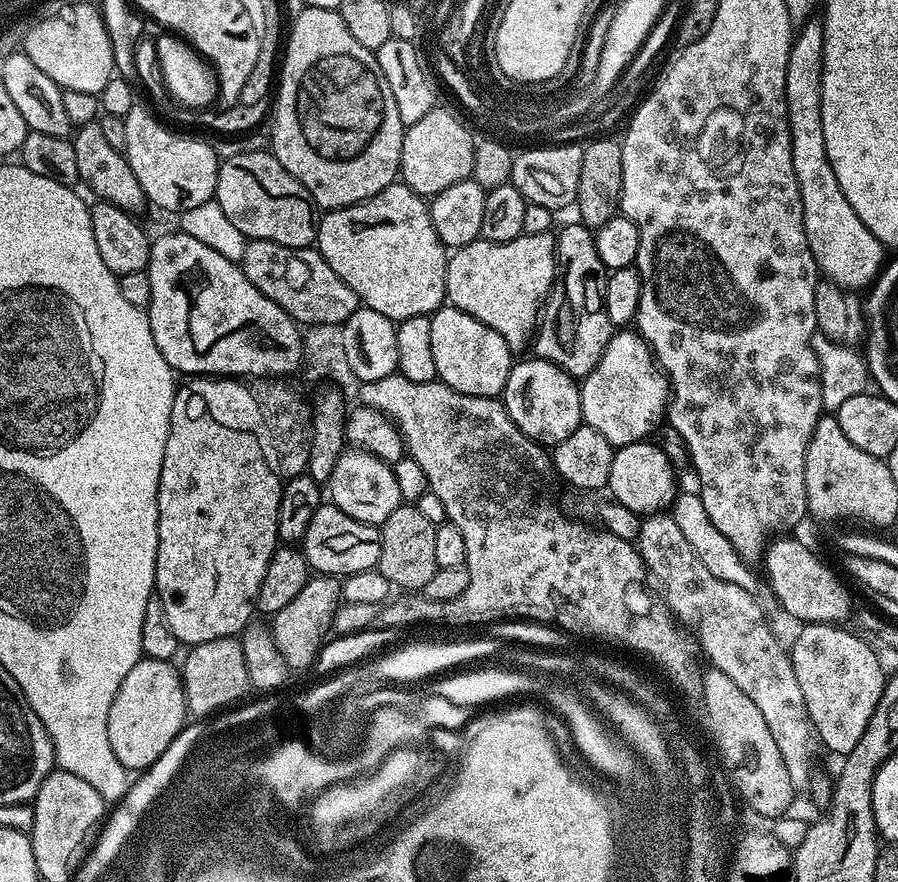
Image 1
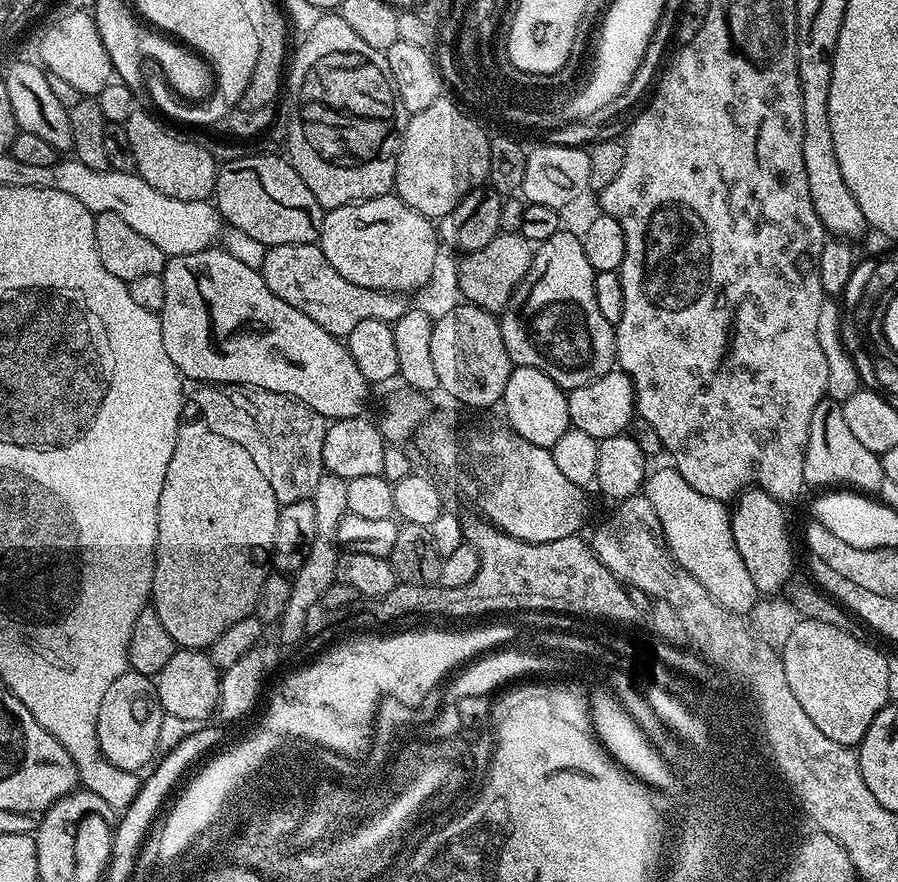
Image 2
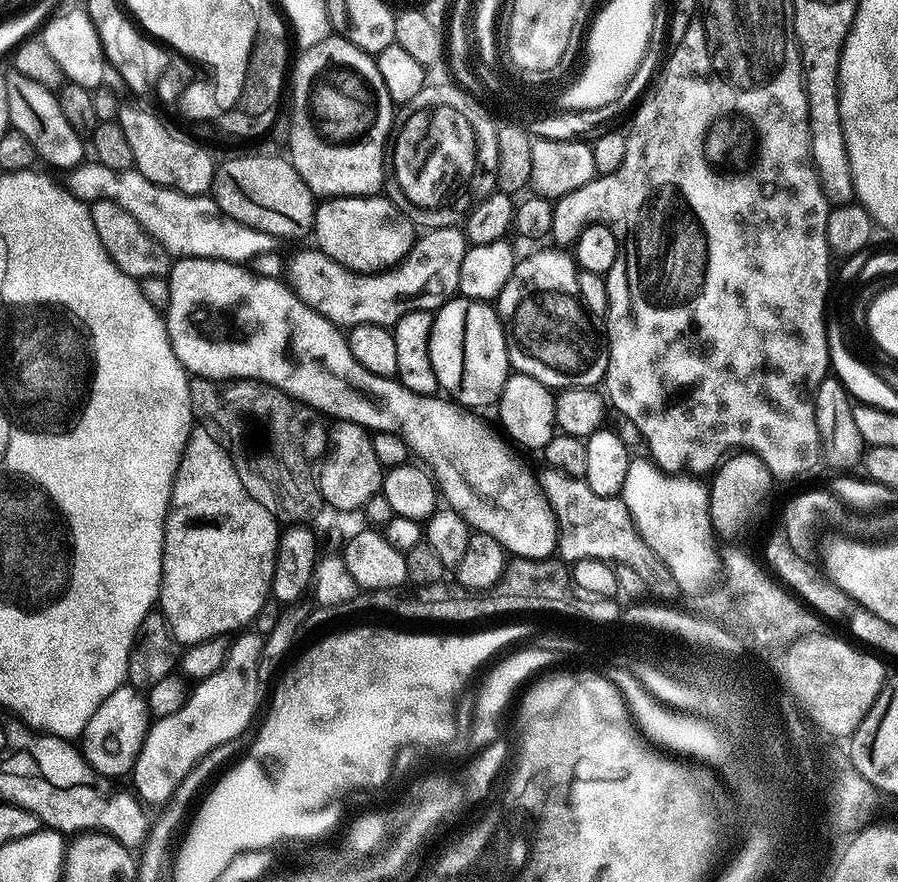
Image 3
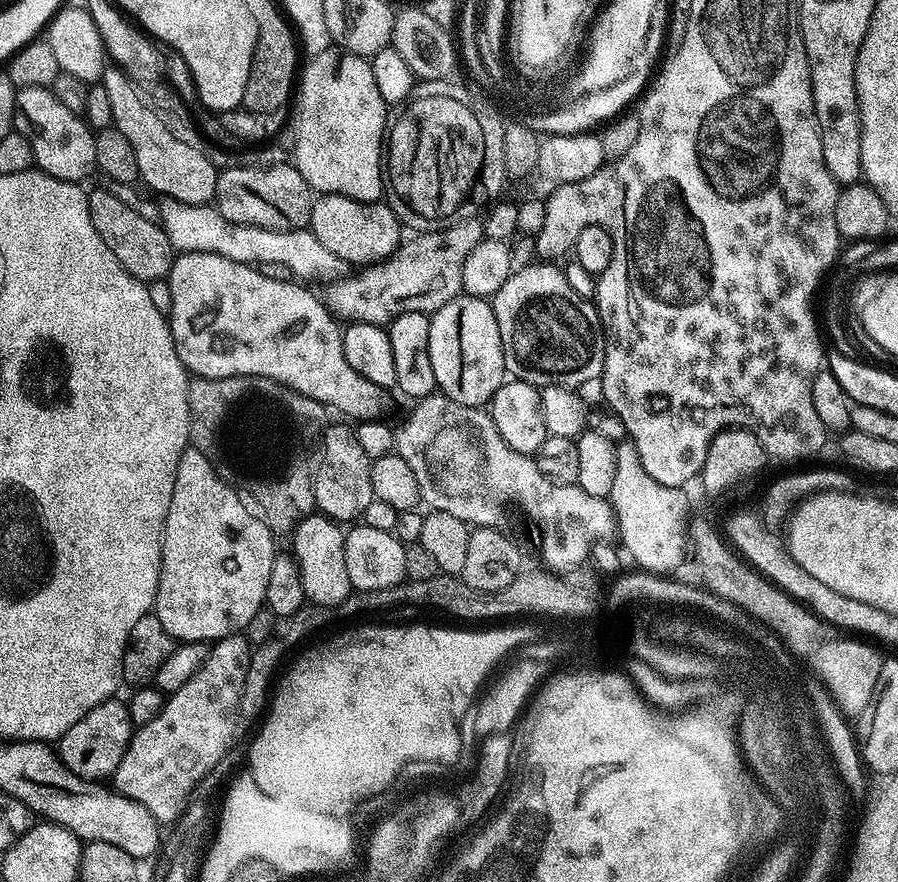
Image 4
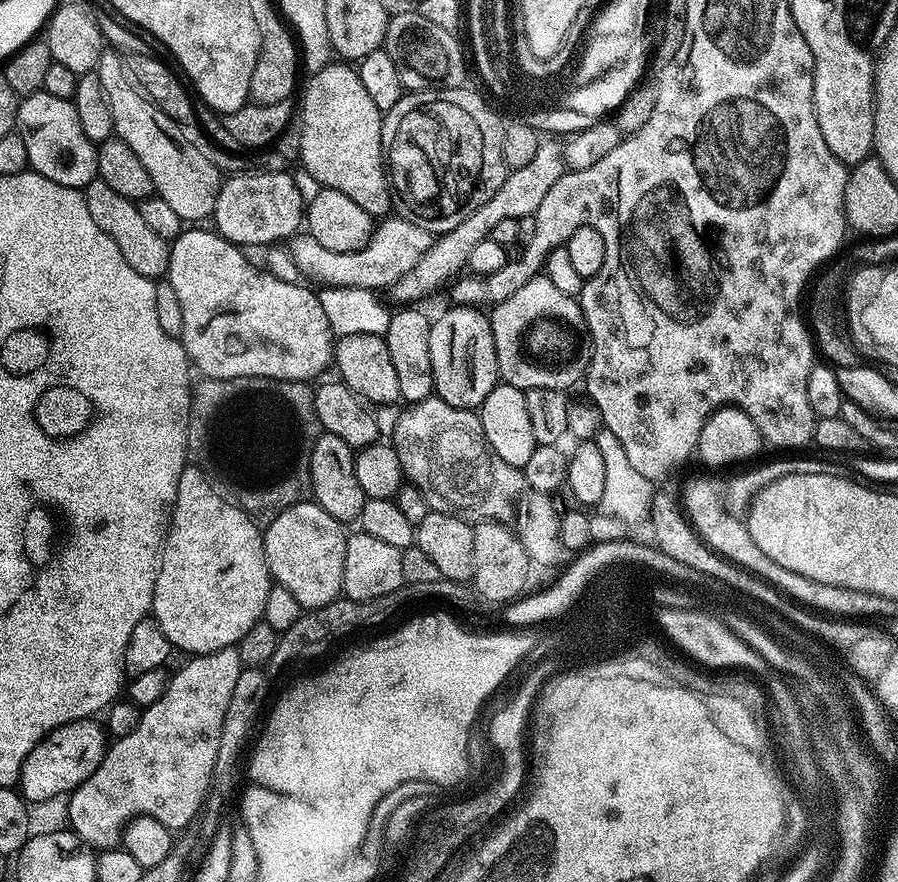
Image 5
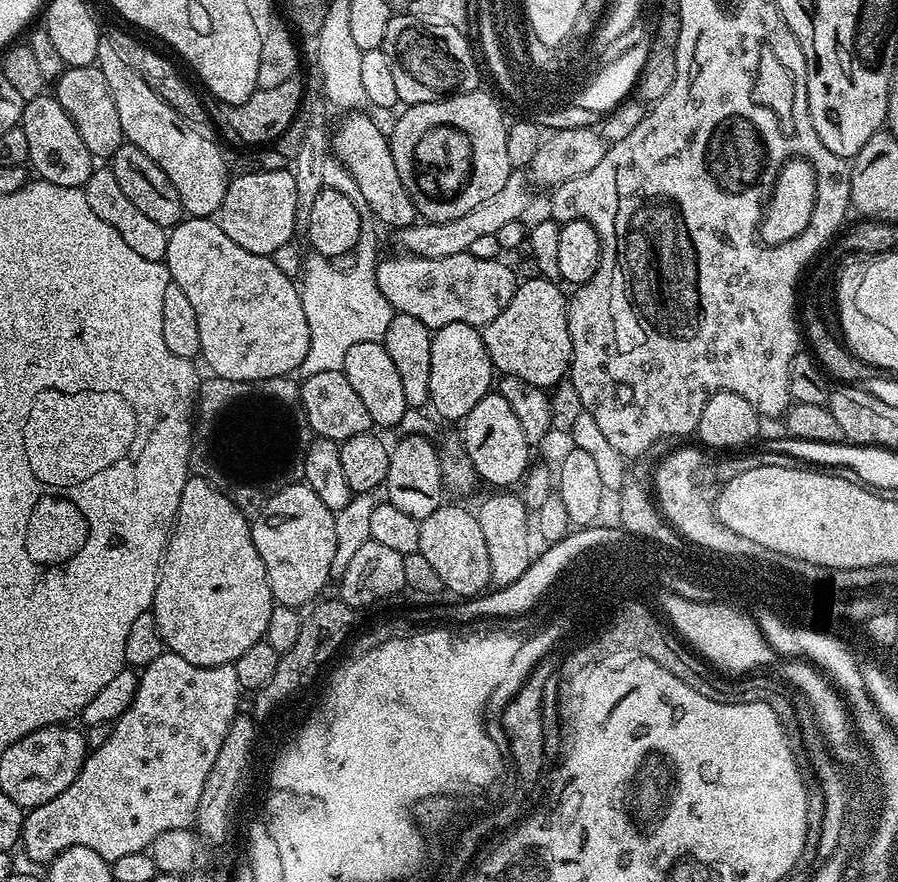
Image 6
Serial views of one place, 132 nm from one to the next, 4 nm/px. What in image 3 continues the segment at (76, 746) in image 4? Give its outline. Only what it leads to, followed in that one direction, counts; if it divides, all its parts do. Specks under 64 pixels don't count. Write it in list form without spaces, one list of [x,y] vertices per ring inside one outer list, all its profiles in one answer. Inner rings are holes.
[[[122,686],[114,690],[114,694],[107,696],[102,706],[98,706],[98,710],[94,710],[90,722],[84,727],[82,737],[84,759],[102,776],[127,777],[134,766],[137,754],[140,753],[149,727],[150,713],[147,699],[137,689]]]

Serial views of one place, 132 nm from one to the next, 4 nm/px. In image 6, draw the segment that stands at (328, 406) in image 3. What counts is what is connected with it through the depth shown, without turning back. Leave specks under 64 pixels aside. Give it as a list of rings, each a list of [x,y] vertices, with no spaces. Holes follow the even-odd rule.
[[[184,218],[168,233],[168,249],[163,259],[172,283],[182,286],[186,298],[198,314],[200,356],[217,377],[232,380],[272,379],[295,373],[311,346],[310,326],[303,313],[301,289],[275,265],[271,256],[259,256],[242,250],[238,242],[226,238],[212,218]]]

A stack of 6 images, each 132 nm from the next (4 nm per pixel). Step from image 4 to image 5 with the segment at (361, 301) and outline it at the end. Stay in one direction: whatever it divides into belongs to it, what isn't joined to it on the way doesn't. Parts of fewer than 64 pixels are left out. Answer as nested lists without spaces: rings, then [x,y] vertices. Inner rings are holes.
[[[556,138],[541,139],[538,154],[534,154],[533,160],[527,166],[511,169],[507,178],[502,182],[502,186],[498,190],[494,190],[491,198],[482,202],[482,206],[478,206],[478,210],[474,210],[474,214],[462,218],[462,222],[458,222],[458,226],[454,226],[454,230],[443,233],[433,243],[432,249],[421,258],[418,266],[414,266],[414,270],[410,270],[410,274],[403,276],[399,282],[398,291],[404,302],[420,302],[416,300],[430,295],[446,280],[451,281],[463,273],[468,266],[470,250],[474,250],[474,246],[478,246],[478,242],[489,239],[494,226],[498,226],[498,222],[502,222],[502,218],[520,220],[523,216],[536,215],[538,206],[542,206],[542,198],[546,198],[550,186],[554,186],[554,182],[558,182],[558,178],[562,178],[566,171],[561,141],[556,139],[558,142],[554,139]]]

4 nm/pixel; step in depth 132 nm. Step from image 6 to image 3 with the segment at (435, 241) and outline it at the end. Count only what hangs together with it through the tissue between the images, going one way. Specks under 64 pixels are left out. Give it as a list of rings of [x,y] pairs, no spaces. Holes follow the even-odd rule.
[[[81,162],[67,173],[66,187],[85,202],[109,200],[118,202],[122,210],[134,214],[138,222],[173,258],[197,256],[211,260],[229,260],[232,264],[247,265],[256,255],[275,249],[277,237],[254,230],[226,214],[211,195],[188,196],[160,184],[150,182],[135,167],[110,170],[95,162]]]

